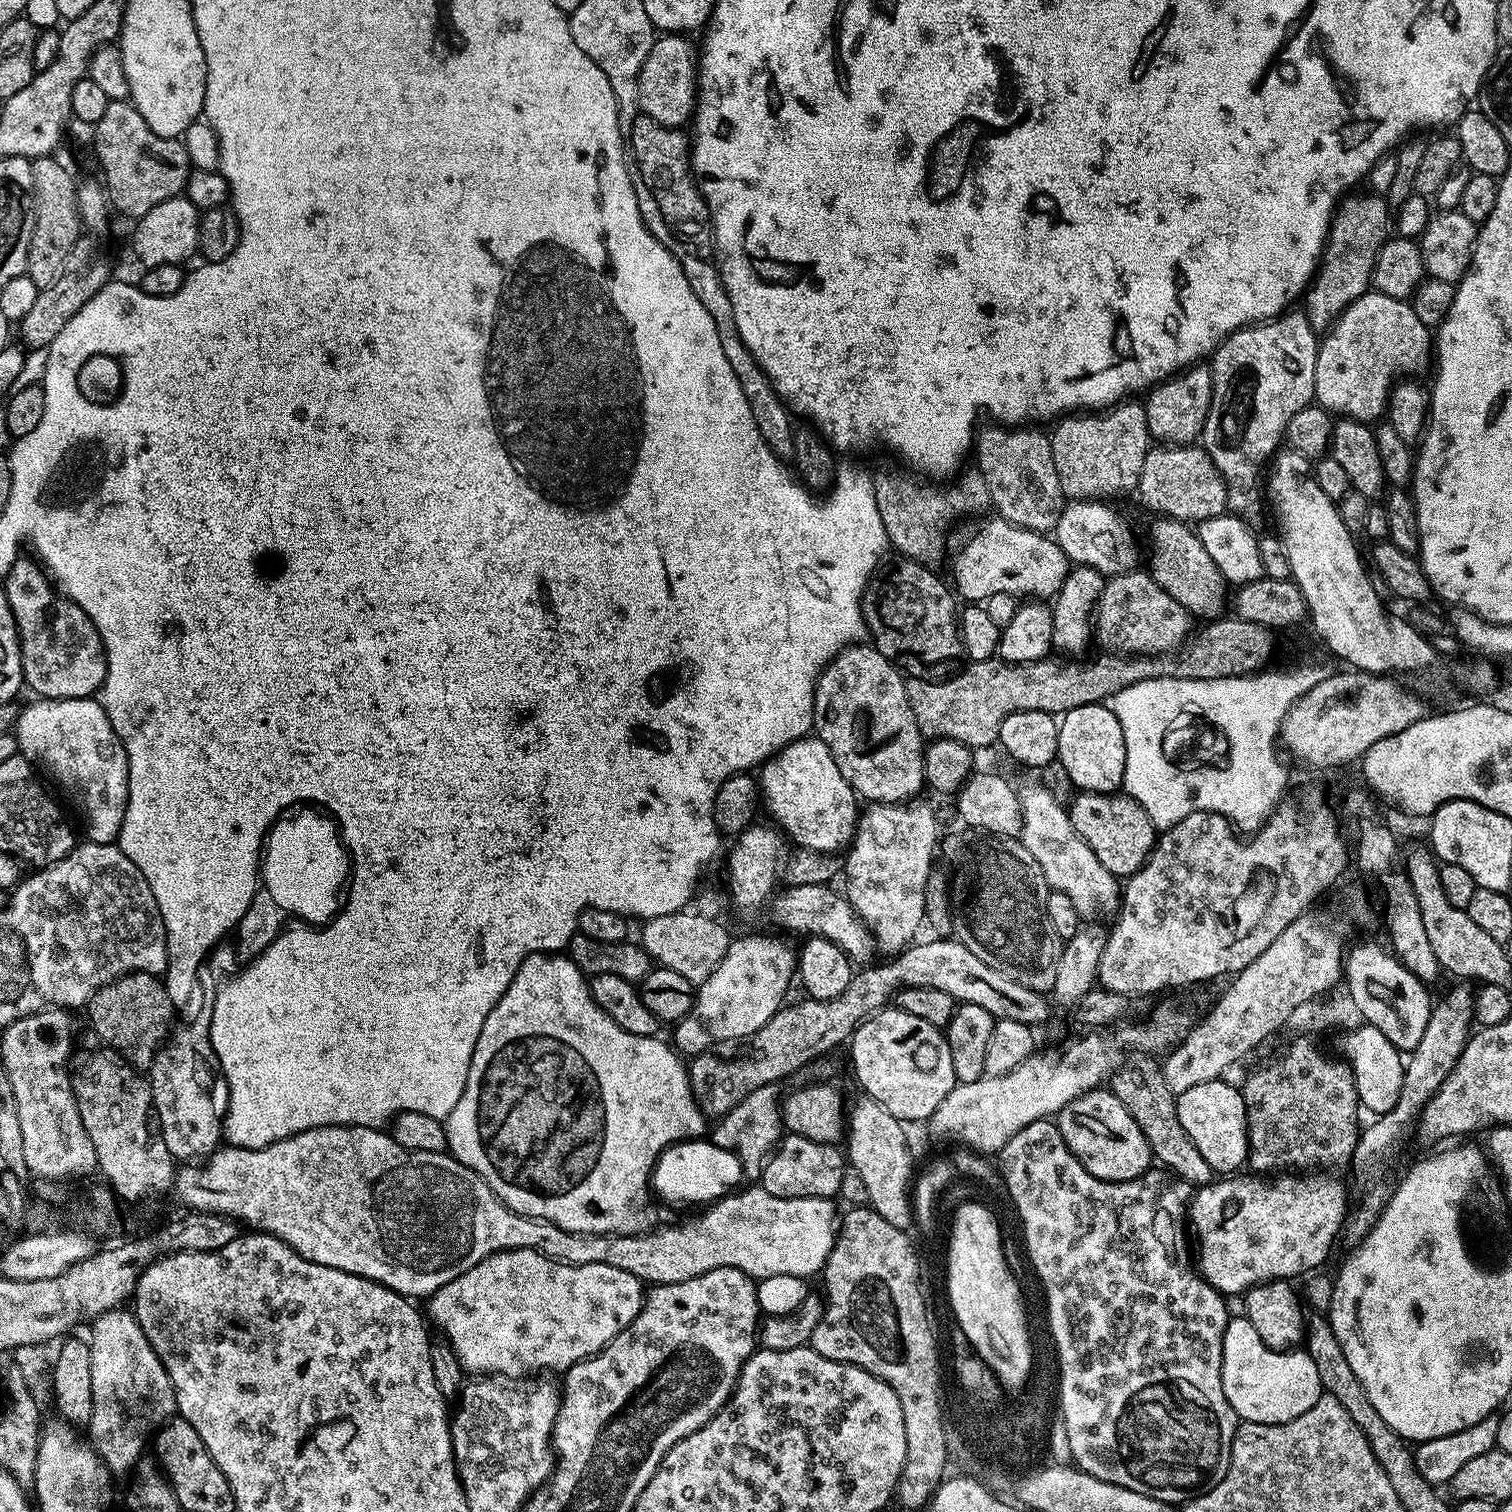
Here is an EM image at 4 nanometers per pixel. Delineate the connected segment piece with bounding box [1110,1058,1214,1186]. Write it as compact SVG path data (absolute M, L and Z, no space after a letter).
M1136 1058L1133 1064L1125 1063L1111 1077L1110 1091L1116 1095L1118 1102L1122 1102L1122 1106L1126 1106L1126 1110L1130 1110L1130 1118L1138 1122L1153 1157L1167 1171L1181 1176L1186 1183L1193 1186L1213 1183L1214 1173L1210 1162L1206 1162L1206 1158L1198 1154L1198 1146L1194 1146L1194 1142L1190 1142L1190 1134L1182 1130L1182 1122L1178 1122L1176 1113L1176 1097L1166 1086L1161 1065L1157 1061L1155 1064L1152 1060L1155 1059Z

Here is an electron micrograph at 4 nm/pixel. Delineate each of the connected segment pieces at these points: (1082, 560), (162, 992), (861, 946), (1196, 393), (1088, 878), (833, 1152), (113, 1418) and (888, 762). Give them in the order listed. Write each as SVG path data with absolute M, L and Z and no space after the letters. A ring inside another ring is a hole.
M1074 500L1068 503L1065 503L1064 509L1062 510L1062 514L1058 518L1058 522L1056 523L1056 527L1054 529L1054 539L1056 541L1056 545L1060 547L1065 554L1068 555L1069 561L1073 565L1083 566L1085 568L1093 568L1094 570L1098 570L1102 573L1106 578L1111 578L1113 576L1121 576L1123 572L1133 571L1137 567L1136 564L1136 540L1132 537L1132 528L1127 524L1126 521L1123 520L1122 517L1119 516L1118 513L1115 512L1112 508L1107 508L1107 503L1098 501L1098 500Z
M131 972L99 988L88 1001L86 1013L105 1049L111 1050L125 1064L137 1070L148 1070L173 1027L172 1008L174 1001L168 997L168 989L161 977Z
M797 884L785 887L775 893L771 901L772 920L789 928L792 932L804 932L808 936L824 936L830 942L834 942L842 951L848 953L853 961L859 962L874 952L874 937L863 918L854 910L854 906L848 901L847 895L838 893L828 884L811 884L810 886L798 886Z
M1193 366L1184 369L1170 380L1163 380L1147 393L1144 404L1149 437L1161 445L1191 445L1195 436L1197 439L1203 433L1211 401L1211 367Z
M1044 788L1023 789L1020 792L1020 805L1024 825L1019 839L1024 841L1026 850L1034 854L1038 866L1042 866L1042 874L1049 889L1066 894L1066 898L1074 902L1074 910L1078 910L1081 917L1096 918L1099 912L1115 913L1120 906L1121 885L1117 877L1112 876L1110 870L1102 866L1102 862L1098 862L1094 850L1082 842L1070 822L1068 808L1060 805Z
M785 1135L764 1163L764 1172L758 1177L759 1187L774 1194L774 1198L835 1197L842 1186L842 1174L846 1167L845 1153L838 1149L836 1144L823 1144L810 1138Z
M118 1307L102 1314L97 1320L91 1321L92 1336L90 1335L90 1386L94 1386L94 1402L92 1403L92 1417L86 1426L90 1443L98 1455L104 1459L104 1465L109 1472L131 1473L139 1465L145 1455L144 1447L149 1447L154 1433L165 1420L176 1412L176 1395L174 1386L146 1334L142 1334L142 1326L131 1311L124 1312Z
M868 642L844 649L825 666L816 681L816 701L812 707L815 735L819 736L822 742L826 742L826 746L830 746L830 754L834 754L838 770L842 770L842 778L850 782L857 797L864 799L865 796L865 801L874 804L912 802L919 797L916 795L926 788L926 737L916 721L912 697L908 695L908 684L900 677L899 670L892 663L879 648Z

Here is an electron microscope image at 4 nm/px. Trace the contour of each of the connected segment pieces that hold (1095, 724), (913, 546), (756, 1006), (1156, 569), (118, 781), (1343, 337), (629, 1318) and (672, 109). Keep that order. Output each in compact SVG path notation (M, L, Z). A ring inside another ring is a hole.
M1104 702L1078 706L1063 713L1059 726L1056 760L1076 790L1119 793L1126 774L1126 738L1122 734L1122 722L1118 722L1111 707Z
M884 468L880 473L872 476L872 485L874 486L874 498L878 502L878 514L882 514L882 526L886 526L889 545L899 555L909 556L911 560L916 560L920 564L929 566L935 565L935 560L940 560L944 556L944 531L947 530L948 524L955 520L960 520L963 516L980 516L993 511L990 490L986 486L986 478L978 470L964 470L955 477L954 482L949 488L931 488L919 475L911 471L895 472L892 468Z
M744 936L729 943L718 970L710 974L696 990L696 1001L690 1014L675 1025L674 1044L684 1054L704 1054L715 1044L728 1044L731 1040L747 1041L785 1003L788 983L793 983L798 968L798 956L788 944L776 936Z
M1167 518L1153 519L1148 532L1147 571L1193 617L1201 621L1219 620L1225 615L1224 607L1230 604L1230 585L1224 579L1222 570L1214 566L1214 558L1206 554L1206 546L1197 538L1195 531L1181 520ZM1229 591L1229 592L1228 592Z
M36 698L33 701L29 708L21 707L20 717L16 719L14 735L19 755L31 760L33 765L41 769L44 767L76 799L76 804L84 815L83 835L87 839L99 844L113 843L120 835L128 801L128 759L114 726L110 726L110 718L106 718L104 707L96 698L86 700Z
M1369 290L1362 298L1350 302L1346 310L1323 333L1316 349L1314 366L1314 400L1330 414L1365 422L1379 421L1388 406L1388 393L1397 378L1412 378L1415 372L1429 371L1434 356L1434 336L1422 324L1408 300L1390 298L1386 294Z
M519 1248L518 1250L506 1250L505 1252L490 1254L485 1260L478 1262L478 1266L466 1270L466 1274L454 1278L454 1282L446 1282L446 1286L439 1288L433 1296L427 1297L428 1312L426 1308L426 1316L433 1325L436 1323L444 1331L443 1339L454 1350L454 1354L465 1373L528 1378L533 1374L552 1374L548 1372L563 1374L578 1362L588 1360L591 1356L597 1356L619 1332L626 1330L626 1326L630 1326L630 1322L634 1322L634 1318L640 1313L640 1307L644 1304L645 1295L646 1288L642 1281L634 1278L634 1274L626 1274L626 1270L618 1270L618 1266L606 1266L605 1264L574 1266L552 1260L534 1250Z
M684 34L657 35L638 74L639 111L667 128L683 129L684 123L687 120L689 123L696 111L698 48L688 40L691 39Z

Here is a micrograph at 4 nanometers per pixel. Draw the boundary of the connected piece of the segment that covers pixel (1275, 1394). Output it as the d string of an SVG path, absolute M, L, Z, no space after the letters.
M1246 1318L1229 1319L1224 1331L1222 1346L1222 1390L1226 1390L1226 1402L1236 1411L1241 1421L1249 1420L1255 1424L1285 1424L1310 1410L1314 1402L1322 1395L1318 1369L1310 1362L1307 1352L1303 1350L1285 1350L1275 1352L1258 1338L1258 1330L1250 1326Z

